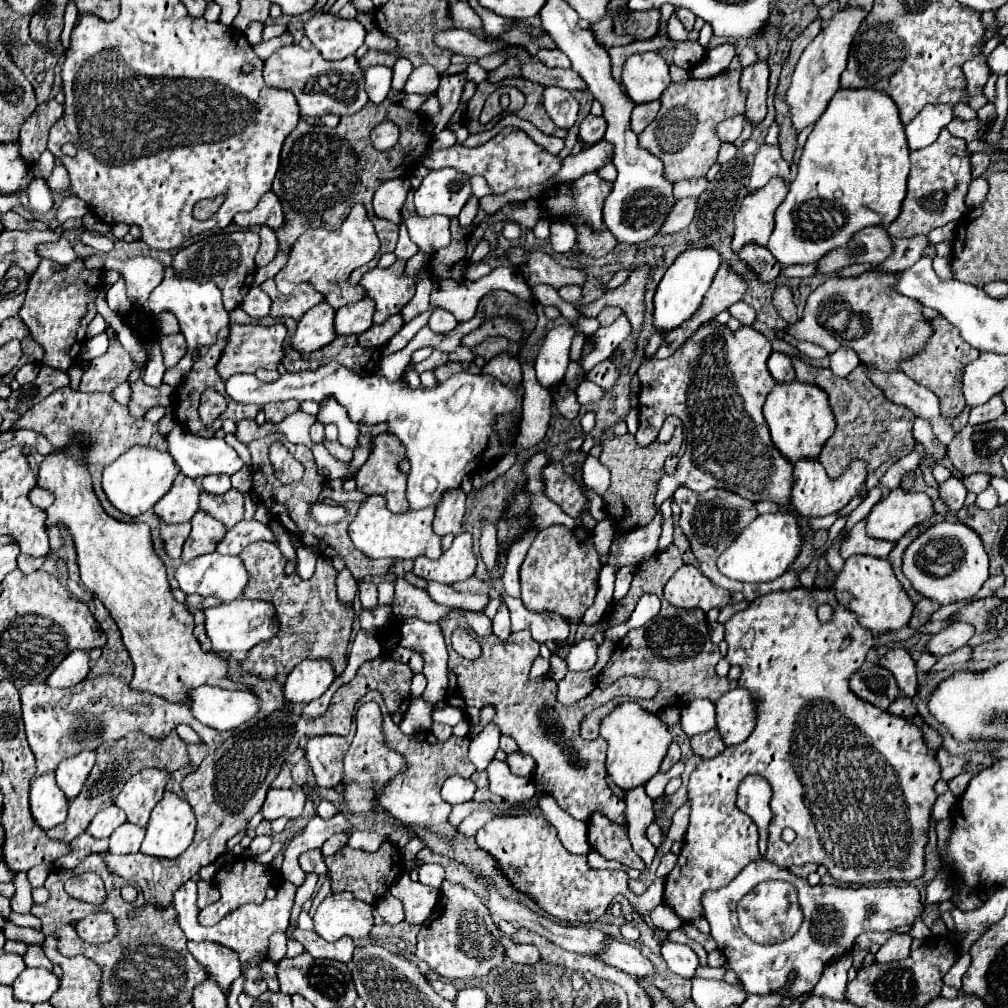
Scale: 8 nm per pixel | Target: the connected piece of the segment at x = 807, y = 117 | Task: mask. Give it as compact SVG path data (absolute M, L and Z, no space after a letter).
M857 7L839 9L833 15L829 27L823 29L821 35L817 35L813 39L813 43L803 51L803 55L795 67L791 85L787 89L787 97L785 97L787 99L785 103L791 113L791 123L797 133L801 133L805 127L813 125L823 115L823 111L827 109L827 103L839 89L839 77L847 65L847 51L851 47L851 39L855 37L865 15L867 15L867 11L857 9Z

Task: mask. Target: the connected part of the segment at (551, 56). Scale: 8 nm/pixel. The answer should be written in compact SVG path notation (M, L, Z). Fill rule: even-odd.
M541 49L537 53L537 59L547 65L547 67L563 67L563 69L569 69L571 67L571 61L563 55L563 51L555 49L555 51L549 51L549 49Z

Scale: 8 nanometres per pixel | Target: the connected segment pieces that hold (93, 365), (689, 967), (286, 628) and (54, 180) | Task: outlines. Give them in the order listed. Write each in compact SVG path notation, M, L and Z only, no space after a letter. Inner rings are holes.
M107 329L105 333L109 337L109 349L105 355L89 361L79 385L83 393L109 393L121 381L127 381L133 369L143 369L123 349L123 345L117 339L117 331Z
M663 943L661 945L661 957L665 959L667 967L679 975L679 977L693 977L695 969L699 967L697 955L691 951L691 947L681 943Z
M256 541L247 545L239 559L243 561L249 583L245 585L245 599L259 599L273 603L279 617L279 633L259 645L251 647L247 657L241 661L241 675L257 675L261 679L289 675L295 665L305 659L327 659L331 661L335 675L341 675L347 665L347 645L351 637L353 607L343 605L337 599L337 571L331 565L331 559L321 557L317 561L315 575L305 583L299 575L285 575L285 557L274 543Z
M55 165L53 171L51 171L51 175L49 175L45 181L47 181L49 189L53 189L55 193L59 193L61 189L67 191L67 183L69 183L69 179L67 179L67 169L65 169L63 165Z

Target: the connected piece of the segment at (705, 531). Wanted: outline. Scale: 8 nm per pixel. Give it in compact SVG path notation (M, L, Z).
M679 487L675 491L675 503L681 507L681 529L683 533L687 535L689 543L691 543L691 551L695 555L695 559L699 561L699 569L705 577L709 577L717 587L723 587L723 589L729 589L729 591L741 591L745 595L747 601L753 601L757 597L763 597L767 593L773 593L773 591L779 591L779 589L793 589L797 587L797 573L793 571L787 571L783 577L775 579L775 581L769 581L765 585L743 585L743 583L735 583L731 579L727 579L725 575L719 575L719 569L715 567L715 559L717 555L723 553L725 547L731 545L731 539L735 539L735 535L739 535L739 531L743 531L743 527L747 527L747 523L751 523L751 519L757 517L757 511L755 511L755 505L731 491L725 491L725 489L711 489L703 495L697 495L695 491L691 489L683 489Z

